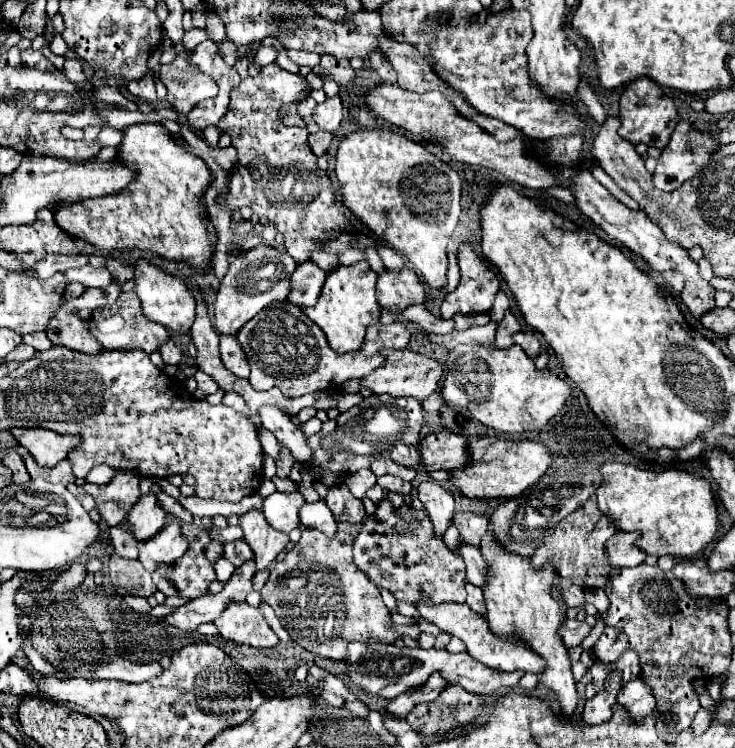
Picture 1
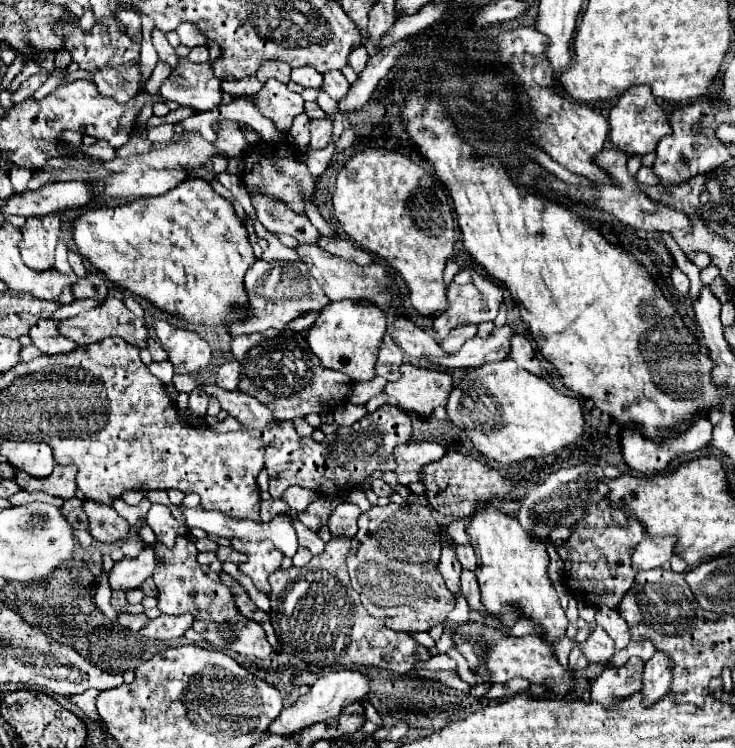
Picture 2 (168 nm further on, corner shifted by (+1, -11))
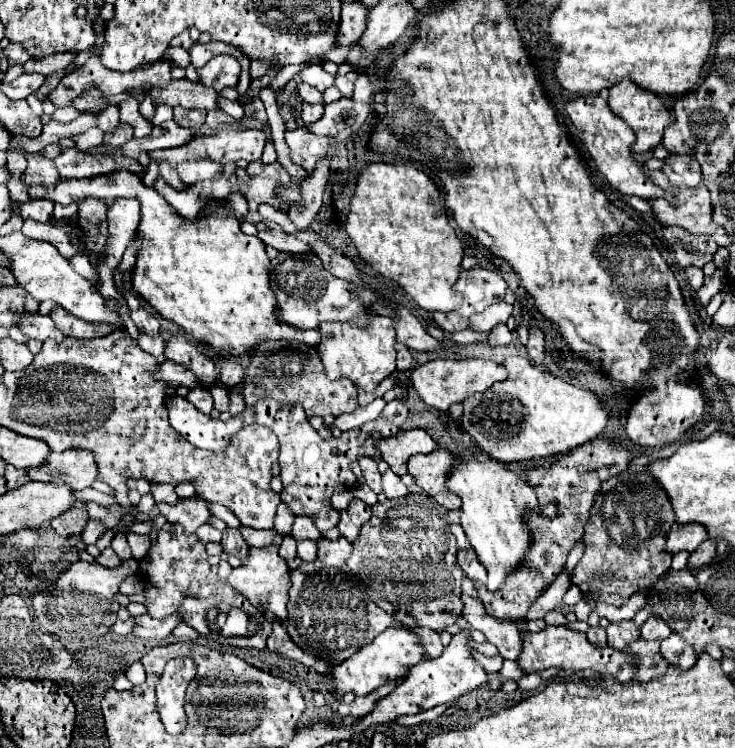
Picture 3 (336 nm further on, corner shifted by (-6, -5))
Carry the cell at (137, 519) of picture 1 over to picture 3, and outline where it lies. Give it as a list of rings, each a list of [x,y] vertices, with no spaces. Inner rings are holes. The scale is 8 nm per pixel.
[[[191,497],[191,499],[183,499],[177,505],[167,505],[167,503],[159,503],[159,513],[169,521],[169,523],[179,523],[183,525],[185,533],[195,533],[197,527],[201,527],[203,523],[207,523],[209,519],[209,509],[207,503],[201,497]]]

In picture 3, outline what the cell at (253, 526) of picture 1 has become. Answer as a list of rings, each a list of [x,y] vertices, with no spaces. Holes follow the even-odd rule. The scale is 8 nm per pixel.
[[[267,545],[267,547],[249,547],[249,557],[241,567],[235,567],[229,575],[229,583],[233,589],[243,593],[255,607],[257,603],[265,603],[267,611],[263,613],[267,619],[285,619],[285,603],[287,603],[287,589],[289,589],[289,567],[285,559],[279,557],[279,547],[277,545]]]

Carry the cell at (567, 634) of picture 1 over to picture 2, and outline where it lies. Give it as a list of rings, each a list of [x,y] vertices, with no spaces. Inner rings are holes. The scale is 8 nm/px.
[[[596,627],[596,631],[590,635],[586,643],[580,645],[592,663],[608,663],[614,655],[614,641],[606,635],[602,627]]]

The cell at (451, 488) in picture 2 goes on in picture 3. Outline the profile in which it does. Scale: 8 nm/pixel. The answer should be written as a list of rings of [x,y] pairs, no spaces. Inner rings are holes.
[[[437,449],[427,455],[415,455],[409,459],[409,473],[415,477],[417,485],[431,495],[439,505],[445,509],[459,509],[461,499],[457,499],[447,489],[447,479],[453,467],[457,467],[461,461],[451,457],[449,449]]]

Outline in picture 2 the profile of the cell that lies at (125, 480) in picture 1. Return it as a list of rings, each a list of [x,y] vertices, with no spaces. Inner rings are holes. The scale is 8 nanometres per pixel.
[[[84,501],[84,511],[88,515],[88,531],[96,541],[114,543],[128,537],[130,525],[112,507]]]

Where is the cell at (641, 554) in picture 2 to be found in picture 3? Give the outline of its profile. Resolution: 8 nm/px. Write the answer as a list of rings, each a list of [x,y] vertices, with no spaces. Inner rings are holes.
[[[673,523],[667,535],[665,551],[679,553],[679,551],[695,551],[705,541],[705,529],[701,525],[677,525]]]

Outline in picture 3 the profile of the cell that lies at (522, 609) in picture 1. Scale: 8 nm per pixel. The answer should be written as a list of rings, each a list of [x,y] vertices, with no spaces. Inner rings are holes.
[[[485,453],[461,455],[463,461],[449,475],[447,487],[461,501],[469,501],[465,505],[465,509],[461,505],[461,527],[465,529],[481,565],[487,569],[487,589],[495,593],[505,585],[505,579],[521,567],[527,551],[533,545],[533,533],[529,531],[529,517],[531,515],[541,515],[541,513],[539,513],[539,507],[537,507],[539,503],[537,503],[537,497],[535,497],[535,489],[531,485],[527,485],[519,475],[509,471],[503,463],[497,463],[495,459],[489,459],[489,455],[485,455],[485,461],[479,461],[481,455],[485,455]]]

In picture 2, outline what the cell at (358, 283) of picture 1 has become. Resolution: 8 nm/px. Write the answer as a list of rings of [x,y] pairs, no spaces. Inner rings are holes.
[[[342,299],[332,301],[318,313],[316,323],[306,335],[308,347],[320,359],[322,367],[342,371],[352,381],[372,381],[376,377],[374,365],[382,345],[382,337],[386,335],[386,315],[376,305],[366,309],[358,301]]]

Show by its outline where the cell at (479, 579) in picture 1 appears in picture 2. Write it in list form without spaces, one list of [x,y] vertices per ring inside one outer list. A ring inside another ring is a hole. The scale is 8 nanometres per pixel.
[[[450,537],[446,539],[446,543],[456,551],[456,557],[458,557],[458,561],[460,561],[460,565],[462,565],[464,569],[476,571],[476,553],[474,553],[474,549],[472,549],[470,545],[458,545],[458,543],[454,543]]]

